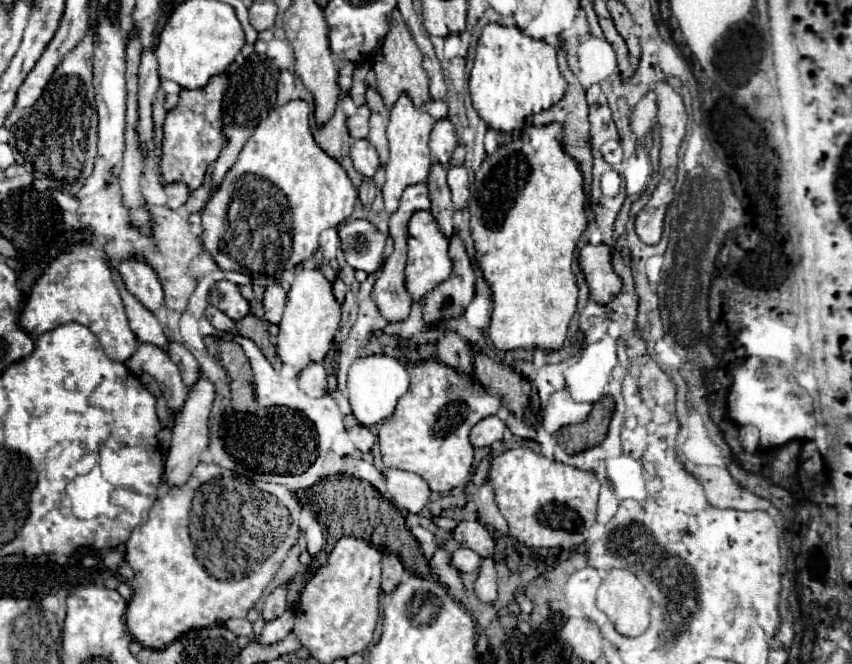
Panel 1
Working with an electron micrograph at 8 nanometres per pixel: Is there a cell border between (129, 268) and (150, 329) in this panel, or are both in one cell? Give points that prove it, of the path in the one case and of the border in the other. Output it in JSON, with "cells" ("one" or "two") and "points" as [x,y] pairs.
{"cells":"two","points":[[115,267],[122,276],[128,291],[146,309],[157,313]]}

